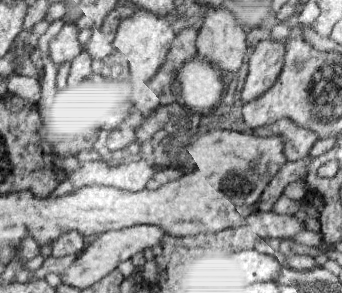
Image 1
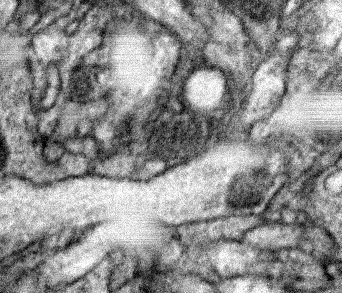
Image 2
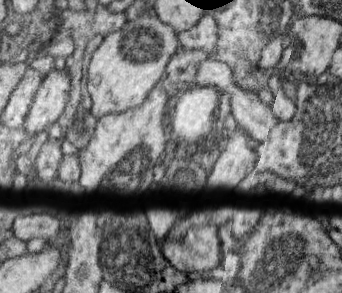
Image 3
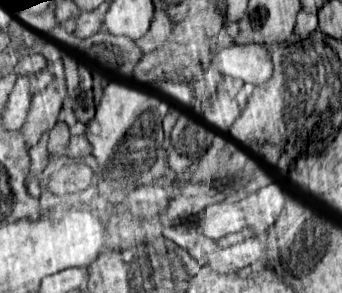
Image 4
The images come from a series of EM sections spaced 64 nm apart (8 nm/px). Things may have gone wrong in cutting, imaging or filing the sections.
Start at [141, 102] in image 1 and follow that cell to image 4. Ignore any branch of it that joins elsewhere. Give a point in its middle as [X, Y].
[125, 135]

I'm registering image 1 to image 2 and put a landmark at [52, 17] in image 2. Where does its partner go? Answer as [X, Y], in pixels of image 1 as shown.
[60, 27]

